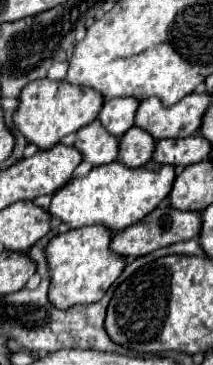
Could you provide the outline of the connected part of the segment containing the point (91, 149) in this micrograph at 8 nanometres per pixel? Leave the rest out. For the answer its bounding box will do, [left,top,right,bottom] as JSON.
[74,121,118,167]

